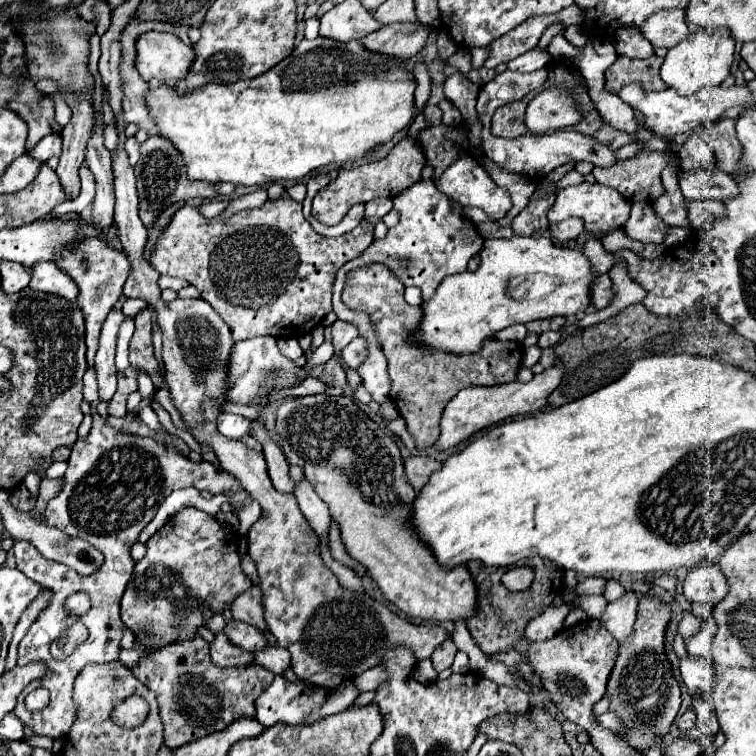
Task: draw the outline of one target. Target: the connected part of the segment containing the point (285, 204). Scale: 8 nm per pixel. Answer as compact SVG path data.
M284 191L280 199L266 199L264 205L240 211L230 219L206 219L200 215L196 205L180 207L170 227L158 239L150 263L158 273L188 279L190 285L198 287L212 309L230 325L232 337L236 341L256 335L300 337L318 327L322 319L332 311L330 301L336 271L346 261L360 257L372 241L374 225L368 219L362 219L356 229L336 239L316 233L302 215L302 203L294 201Z

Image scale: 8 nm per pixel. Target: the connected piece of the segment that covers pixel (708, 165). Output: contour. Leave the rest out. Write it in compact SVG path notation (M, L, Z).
M692 133L686 139L686 143L678 149L676 155L680 159L680 169L684 169L684 171L696 171L698 167L710 171L716 167L712 147L696 133Z

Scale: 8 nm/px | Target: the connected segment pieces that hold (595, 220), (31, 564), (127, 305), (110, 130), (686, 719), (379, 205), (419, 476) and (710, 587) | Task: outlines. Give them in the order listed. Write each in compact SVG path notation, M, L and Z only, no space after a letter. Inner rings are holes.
M584 181L580 185L560 189L558 197L556 197L556 203L548 211L547 217L550 223L560 223L560 221L570 219L570 217L580 217L584 221L584 233L594 233L594 235L604 233L606 235L614 229L624 227L624 223L630 217L630 207L632 207L632 203L626 197L622 197L616 189L600 185L600 183Z
M98 413L92 415L92 429L84 439L78 439L74 443L72 455L68 459L68 469L62 477L62 489L54 499L48 501L44 515L50 527L58 527L72 537L80 537L104 553L106 561L100 573L92 577L82 577L66 565L52 563L40 557L40 553L36 553L36 547L32 547L30 543L26 541L14 543L16 567L34 583L48 585L48 589L54 591L52 603L48 605L48 609L40 613L40 617L32 623L32 627L18 645L18 665L42 661L48 669L46 677L32 681L18 697L14 713L24 721L24 725L32 727L36 735L46 735L50 739L66 737L70 733L72 723L76 721L76 703L72 699L76 675L88 663L118 661L120 639L124 631L124 625L120 621L120 599L134 569L130 547L136 543L140 531L152 521L162 501L176 489L196 487L196 489L206 489L212 495L228 493L230 505L234 507L234 511L240 511L244 503L250 499L250 495L242 491L238 485L240 483L232 475L224 471L218 473L214 465L208 461L192 463L190 459L180 455L174 447L160 445L150 437L136 437L130 433L122 433L110 427ZM78 591L90 595L92 607L84 615L70 615L66 613L64 603L70 595ZM76 621L88 627L90 637L80 647L76 647L76 651L64 661L52 661L50 645L54 641L60 641L60 637L64 637L68 627L72 627ZM38 687L46 687L50 691L50 703L42 711L32 713L26 709L24 697Z
M126 299L123 303L122 311L126 317L132 317L147 306L147 302L142 299Z
M112 126L104 127L104 145L113 154L118 145L118 133Z
M688 709L688 711L678 719L678 729L684 733L684 731L688 731L688 729L692 729L692 727L696 727L696 711Z
M372 199L366 203L366 217L382 219L392 209L392 199Z
M408 457L404 463L406 479L418 491L428 483L430 475L440 469L440 465L442 465L442 461L436 461L434 457Z
M718 563L698 565L698 567L692 569L692 571L686 575L686 579L684 579L684 597L686 597L690 603L702 603L702 605L708 605L710 609L714 609L726 595L728 595L728 583L726 583L726 577L720 573Z

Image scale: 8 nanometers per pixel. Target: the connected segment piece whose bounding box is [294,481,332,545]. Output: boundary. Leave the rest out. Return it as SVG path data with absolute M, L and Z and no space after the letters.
M302 481L296 485L296 493L294 493L300 511L304 513L304 517L308 519L310 527L314 529L314 533L318 535L320 543L326 545L328 543L328 529L330 529L330 511L328 505L324 505L324 501L316 495L316 491L312 489L312 485L308 481Z

